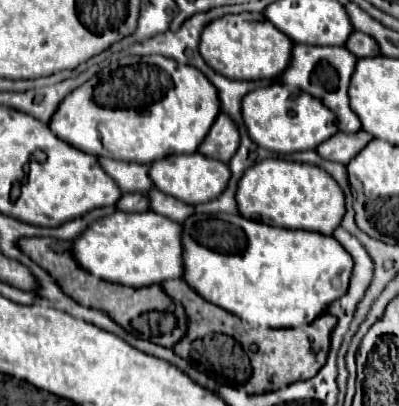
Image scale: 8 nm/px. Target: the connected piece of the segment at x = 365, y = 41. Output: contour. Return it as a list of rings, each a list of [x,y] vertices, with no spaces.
[[[355,31],[353,35],[349,35],[345,47],[347,47],[355,57],[373,57],[373,55],[379,55],[379,49],[377,49],[375,39],[371,39],[369,35],[359,33],[359,31]]]

